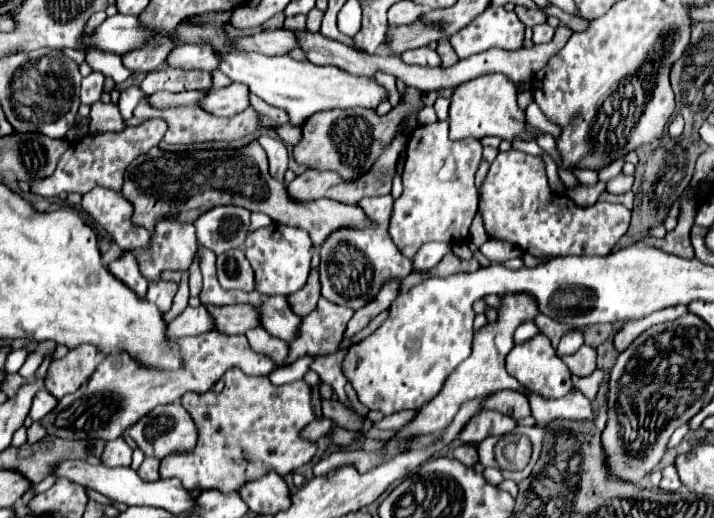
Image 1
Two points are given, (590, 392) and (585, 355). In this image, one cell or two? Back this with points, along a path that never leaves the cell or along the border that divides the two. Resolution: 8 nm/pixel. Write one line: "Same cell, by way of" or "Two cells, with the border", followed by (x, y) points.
Two cells, with the border (572, 374), (577, 375), (579, 377), (586, 377), (592, 374), (596, 369)

